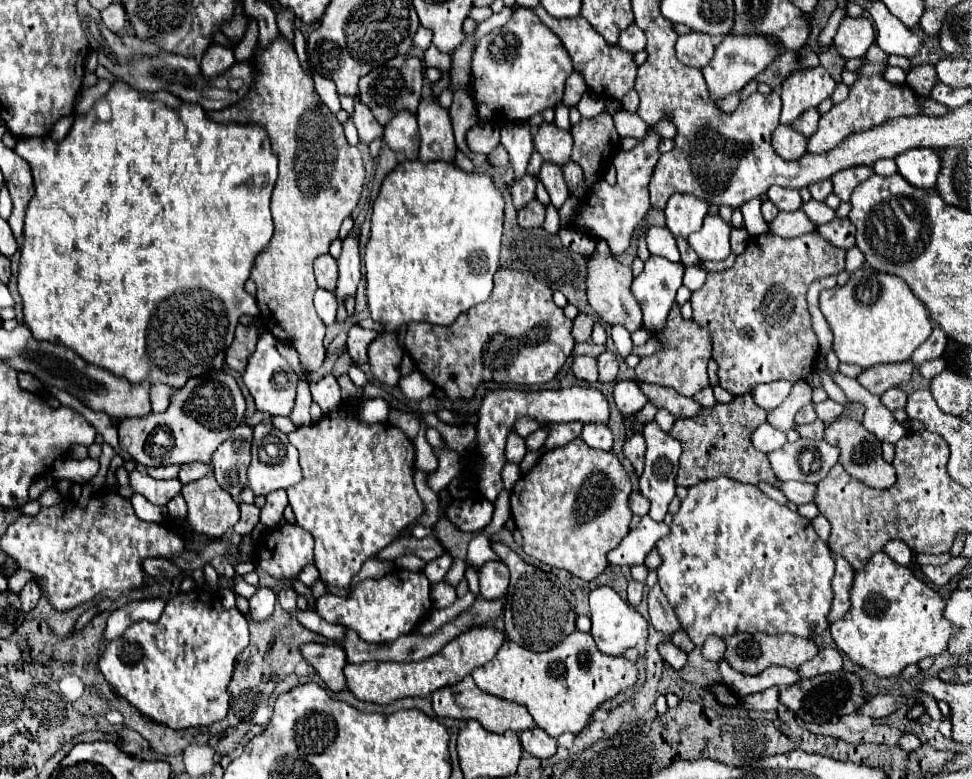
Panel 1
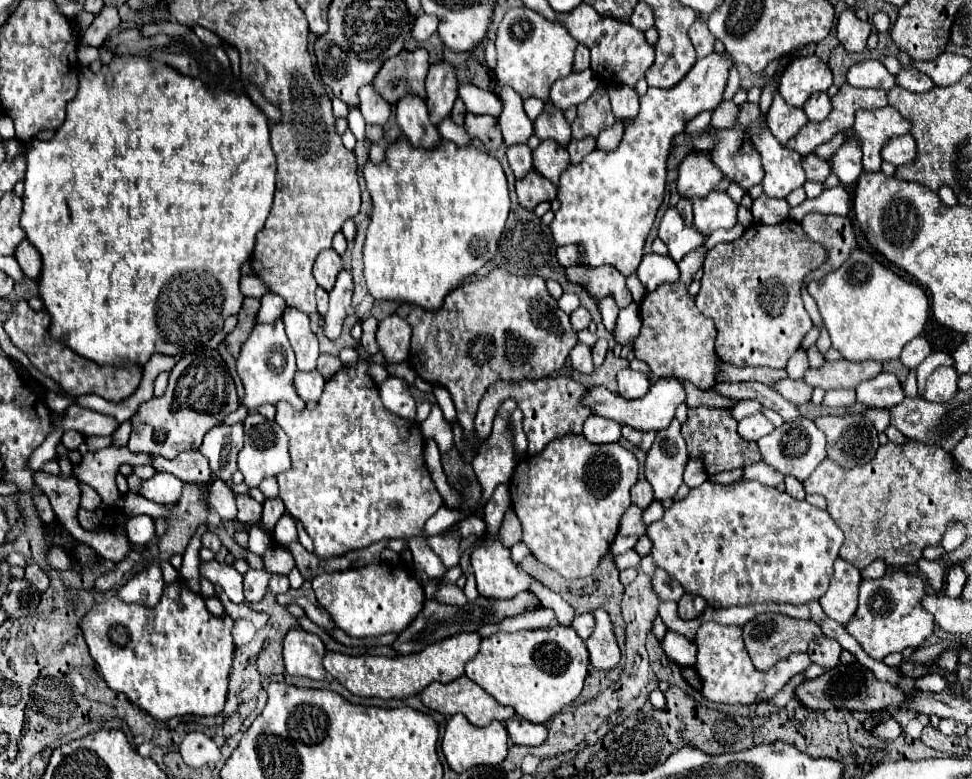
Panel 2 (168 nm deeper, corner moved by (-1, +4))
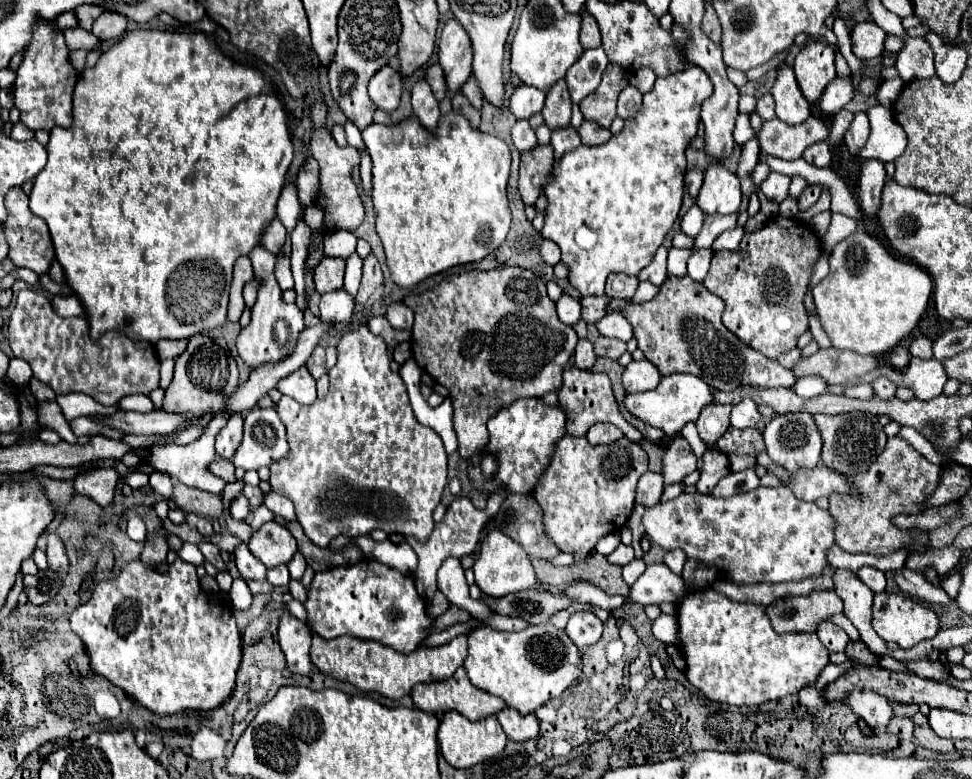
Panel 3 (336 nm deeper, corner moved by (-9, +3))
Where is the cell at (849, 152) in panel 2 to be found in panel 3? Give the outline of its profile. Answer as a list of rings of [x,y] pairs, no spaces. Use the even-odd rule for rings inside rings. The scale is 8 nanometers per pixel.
[[[857,112],[853,122],[851,122],[851,126],[849,126],[849,130],[845,132],[845,144],[847,144],[847,148],[849,148],[849,152],[853,156],[857,156],[861,144],[865,144],[865,140],[869,138],[869,132],[871,132],[871,128],[869,128],[867,114]]]

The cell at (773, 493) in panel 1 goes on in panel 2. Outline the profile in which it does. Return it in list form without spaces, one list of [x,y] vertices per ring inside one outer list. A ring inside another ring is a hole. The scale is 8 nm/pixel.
[[[735,469],[733,471],[724,471],[717,475],[708,476],[708,481],[721,484],[729,484],[737,481],[742,475],[741,469]]]

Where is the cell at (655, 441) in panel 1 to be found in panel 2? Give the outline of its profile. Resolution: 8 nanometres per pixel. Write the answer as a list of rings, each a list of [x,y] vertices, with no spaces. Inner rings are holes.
[[[673,419],[669,423],[669,427],[657,431],[653,447],[649,449],[647,459],[645,459],[645,479],[653,487],[655,501],[671,499],[677,493],[679,485],[683,483],[683,469],[685,469],[687,461],[689,461],[689,455],[687,455],[687,449],[685,449],[685,441],[681,437],[681,423],[677,419]]]

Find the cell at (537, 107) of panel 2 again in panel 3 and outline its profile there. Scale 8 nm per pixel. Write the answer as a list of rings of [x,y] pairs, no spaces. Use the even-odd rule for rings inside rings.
[[[523,84],[523,86],[517,86],[515,94],[511,96],[509,108],[515,114],[515,118],[531,118],[543,108],[543,100],[545,100],[545,92]]]

